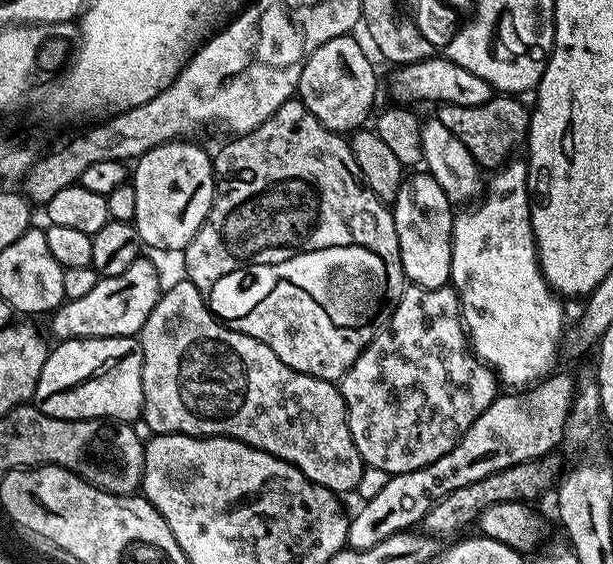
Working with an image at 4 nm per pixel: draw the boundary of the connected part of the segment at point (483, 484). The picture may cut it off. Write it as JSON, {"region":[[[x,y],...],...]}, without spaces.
{"region":[[[550,454],[534,462],[513,465],[512,468],[501,469],[500,472],[486,476],[473,484],[468,484],[456,491],[449,493],[431,506],[422,521],[422,528],[425,533],[438,538],[444,538],[464,526],[477,521],[478,515],[484,508],[490,507],[493,503],[508,502],[530,502],[534,497],[540,495],[544,490],[555,485],[562,472],[560,468],[559,455]]]}

